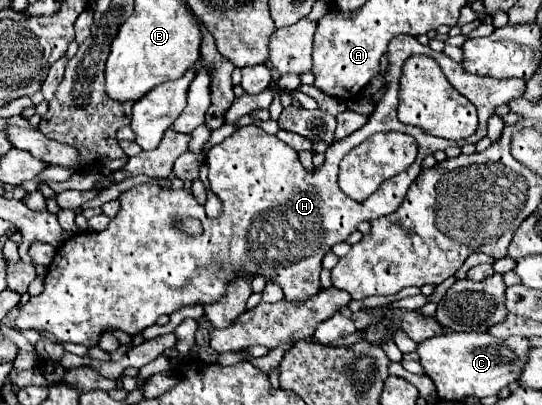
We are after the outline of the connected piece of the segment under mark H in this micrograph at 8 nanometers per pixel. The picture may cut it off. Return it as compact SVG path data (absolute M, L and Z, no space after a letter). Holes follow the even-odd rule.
M398 36L396 40L390 42L388 46L388 58L390 66L384 72L386 76L386 92L382 100L376 104L374 114L370 114L368 122L356 130L356 134L350 134L344 140L338 140L336 144L328 146L326 150L326 162L322 168L318 168L314 174L306 172L298 160L296 150L280 142L276 136L266 134L258 126L250 124L244 128L238 128L230 138L224 142L216 144L208 154L206 154L206 164L210 168L208 180L210 180L210 192L214 192L220 202L222 202L222 214L216 218L208 218L206 210L202 204L198 204L192 193L187 193L184 188L172 190L172 188L162 188L154 184L140 184L134 186L126 192L120 194L120 212L116 218L110 220L108 228L102 232L82 232L68 242L64 242L52 264L48 266L48 274L44 278L44 292L38 296L32 296L22 308L16 318L18 328L32 328L38 332L48 332L52 334L58 342L74 342L74 344L84 344L88 348L98 346L102 340L102 334L112 332L112 330L122 330L130 336L140 334L144 328L152 326L158 316L162 314L172 314L180 306L190 306L200 302L202 306L212 304L224 296L224 290L228 282L240 274L240 272L250 272L254 276L262 274L270 282L276 282L284 290L284 298L298 302L304 298L310 298L312 294L320 292L320 280L318 274L322 270L320 262L324 254L338 242L344 242L354 230L356 224L362 220L374 220L386 214L392 214L400 202L404 200L410 184L416 180L416 176L422 170L422 160L426 154L434 154L436 150L446 150L448 146L464 146L466 142L476 144L482 136L486 136L486 120L494 114L494 110L500 104L508 104L512 98L518 98L524 94L524 80L520 78L508 78L508 80L496 80L488 76L478 76L470 74L464 68L460 68L458 62L450 60L444 52L434 52L430 46L422 46L414 36ZM416 54L426 54L438 62L442 68L444 76L448 82L464 96L468 98L476 110L478 110L478 130L466 138L466 140L444 140L444 138L432 138L430 134L424 134L422 130L404 126L398 116L398 90L400 90L400 70L404 68L406 60ZM376 132L402 132L412 136L418 142L418 156L412 166L408 166L404 172L396 174L394 178L386 180L384 186L376 190L364 204L358 204L356 200L348 198L342 194L338 186L338 164L348 154L354 146L358 146L362 140ZM180 216L192 216L200 218L204 226L204 234L200 236L184 236L180 230L176 230L170 220L180 218Z

